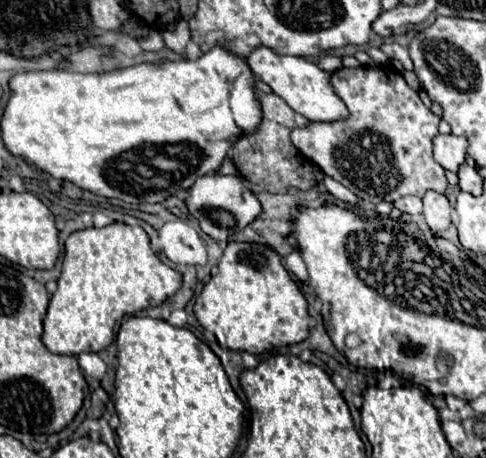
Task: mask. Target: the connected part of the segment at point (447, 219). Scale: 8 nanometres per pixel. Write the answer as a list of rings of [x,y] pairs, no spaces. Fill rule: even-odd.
[[[429,190],[423,196],[423,216],[433,232],[441,232],[451,226],[451,210],[453,208],[443,194]]]

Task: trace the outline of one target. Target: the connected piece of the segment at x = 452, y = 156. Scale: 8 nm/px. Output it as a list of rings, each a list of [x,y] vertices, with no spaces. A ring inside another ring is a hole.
[[[437,134],[433,140],[433,156],[435,160],[451,172],[457,172],[459,166],[465,162],[467,154],[467,140],[455,134]]]

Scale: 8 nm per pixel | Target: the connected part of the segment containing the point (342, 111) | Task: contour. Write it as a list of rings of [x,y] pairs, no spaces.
[[[259,46],[257,50],[253,50],[247,62],[255,72],[255,76],[259,76],[265,84],[269,84],[277,96],[281,96],[295,112],[303,114],[311,122],[337,122],[349,116],[347,106],[331,88],[331,72],[321,70],[317,64],[299,56],[275,54],[265,46]]]

